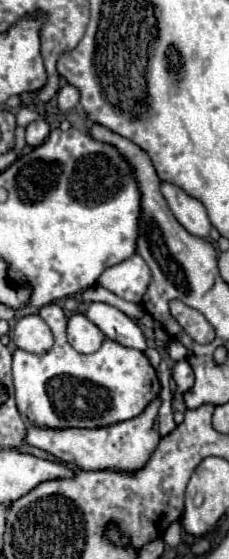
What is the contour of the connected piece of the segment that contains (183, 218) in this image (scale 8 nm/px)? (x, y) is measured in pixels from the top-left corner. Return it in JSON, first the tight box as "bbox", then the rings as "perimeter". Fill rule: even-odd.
{"bbox":[162,182,212,238],"perimeter":[[[164,182],[162,186],[162,194],[174,214],[174,218],[192,234],[192,236],[198,236],[198,238],[208,238],[210,236],[210,230],[212,230],[212,224],[206,216],[206,210],[202,206],[202,202],[198,202],[196,198],[188,196],[184,190],[180,190],[178,186],[174,184],[168,184]]]}

